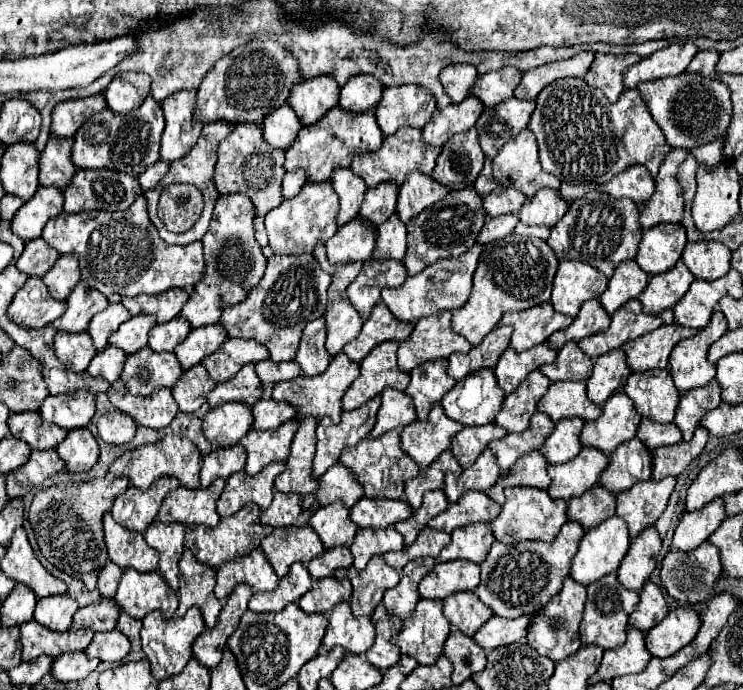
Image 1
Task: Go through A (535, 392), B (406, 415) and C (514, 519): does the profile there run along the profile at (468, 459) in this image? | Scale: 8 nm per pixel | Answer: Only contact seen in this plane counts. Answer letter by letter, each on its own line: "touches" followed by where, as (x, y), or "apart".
A: touches (500, 427)
B: apart
C: apart

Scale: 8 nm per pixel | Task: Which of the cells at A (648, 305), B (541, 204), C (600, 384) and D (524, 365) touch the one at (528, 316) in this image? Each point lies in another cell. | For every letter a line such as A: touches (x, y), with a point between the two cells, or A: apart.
A: apart
B: apart
C: apart
D: touches (526, 349)

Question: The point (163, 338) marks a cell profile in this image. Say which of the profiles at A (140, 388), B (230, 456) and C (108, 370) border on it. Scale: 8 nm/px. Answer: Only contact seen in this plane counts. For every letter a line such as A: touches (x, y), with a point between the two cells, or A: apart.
A: touches (158, 351)
B: apart
C: apart

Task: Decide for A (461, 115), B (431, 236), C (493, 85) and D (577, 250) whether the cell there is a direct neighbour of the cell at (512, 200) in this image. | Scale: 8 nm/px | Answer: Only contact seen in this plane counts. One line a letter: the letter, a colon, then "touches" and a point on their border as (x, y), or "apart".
A: apart
B: touches (483, 207)
C: apart
D: apart

